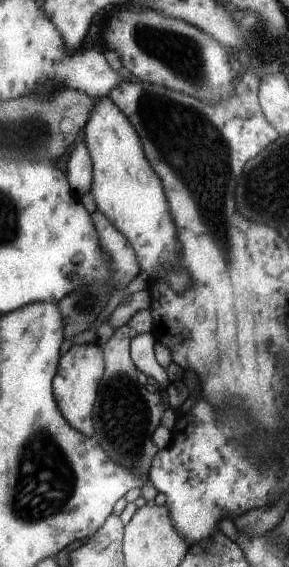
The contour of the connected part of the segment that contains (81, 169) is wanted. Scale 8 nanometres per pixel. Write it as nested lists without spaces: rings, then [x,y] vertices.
[[[85,140],[74,145],[74,150],[70,152],[68,162],[66,162],[66,174],[70,180],[70,188],[78,192],[80,198],[91,192],[93,166]]]

